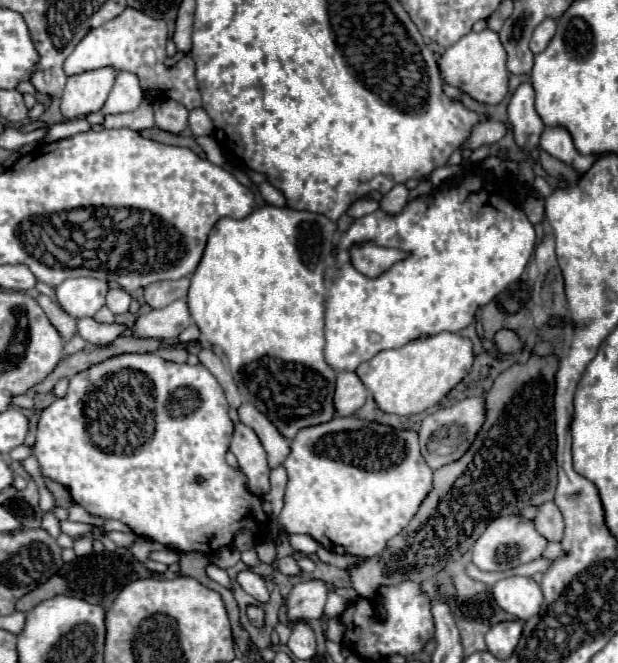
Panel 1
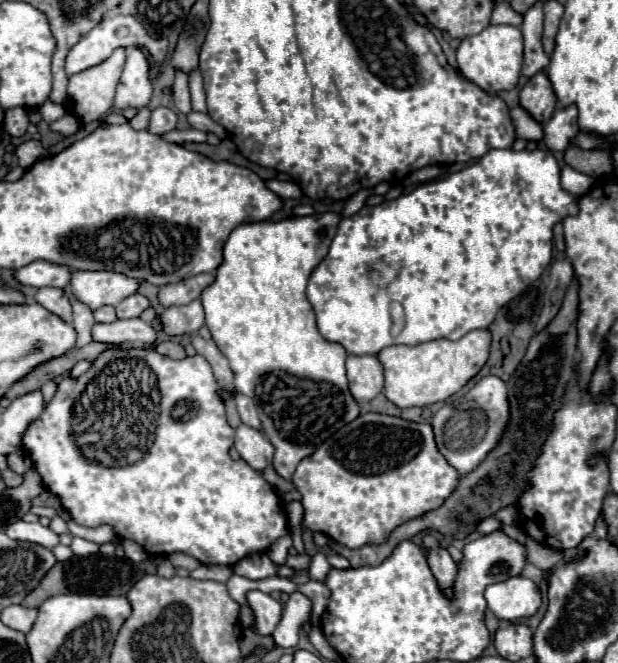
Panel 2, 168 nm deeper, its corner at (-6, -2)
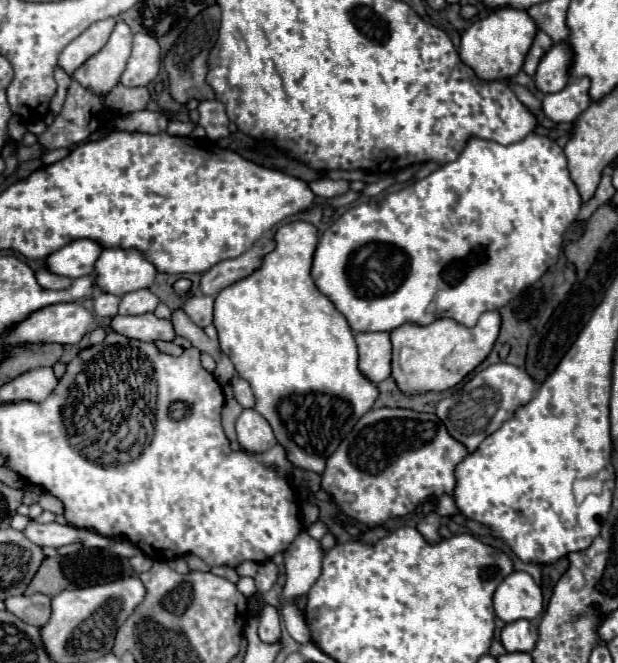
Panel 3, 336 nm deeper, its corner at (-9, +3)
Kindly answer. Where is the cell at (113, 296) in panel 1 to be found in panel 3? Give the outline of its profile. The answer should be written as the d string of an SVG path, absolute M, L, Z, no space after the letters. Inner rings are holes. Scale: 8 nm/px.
M135 290L129 292L121 298L119 304L119 314L145 314L145 312L153 312L155 306L159 304L157 296L149 290Z

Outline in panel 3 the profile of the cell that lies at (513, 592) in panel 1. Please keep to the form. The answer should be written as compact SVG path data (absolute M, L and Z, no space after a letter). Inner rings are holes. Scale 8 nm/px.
M513 572L495 590L493 608L503 622L533 620L543 610L541 588L527 572Z

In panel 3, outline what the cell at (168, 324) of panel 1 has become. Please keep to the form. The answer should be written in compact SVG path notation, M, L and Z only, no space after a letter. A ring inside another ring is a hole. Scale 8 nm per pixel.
M191 296L185 304L183 304L183 312L191 318L191 322L195 322L197 326L205 328L213 322L213 296Z

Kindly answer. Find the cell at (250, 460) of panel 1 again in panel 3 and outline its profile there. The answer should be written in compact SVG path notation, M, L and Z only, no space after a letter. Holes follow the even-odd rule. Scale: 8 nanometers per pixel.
M243 410L237 418L237 438L249 452L267 452L277 444L269 422L255 410Z

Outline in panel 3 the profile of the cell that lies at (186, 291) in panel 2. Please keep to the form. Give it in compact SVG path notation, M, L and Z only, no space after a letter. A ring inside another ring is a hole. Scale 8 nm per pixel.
M263 238L257 244L253 244L251 248L251 256L249 250L245 254L241 254L239 258L233 260L223 260L219 264L215 264L213 268L209 268L201 280L199 280L199 292L201 294L209 294L215 296L219 290L223 290L225 286L249 276L253 272L253 268L259 266L261 258L273 250L273 240L271 238Z

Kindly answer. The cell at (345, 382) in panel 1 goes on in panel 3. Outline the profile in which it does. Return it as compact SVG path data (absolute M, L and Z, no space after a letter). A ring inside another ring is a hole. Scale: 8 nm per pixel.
M387 332L355 334L359 348L359 370L367 380L379 384L391 374L391 342Z

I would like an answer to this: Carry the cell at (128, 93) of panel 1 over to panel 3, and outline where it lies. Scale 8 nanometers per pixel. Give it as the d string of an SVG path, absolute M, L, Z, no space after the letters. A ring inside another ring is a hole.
M135 34L133 38L133 52L127 60L127 68L121 74L123 86L147 86L159 74L161 52L155 38L149 34Z

